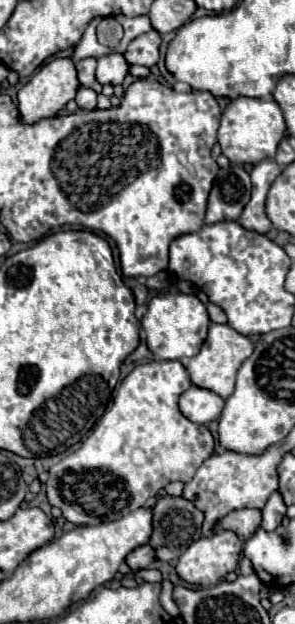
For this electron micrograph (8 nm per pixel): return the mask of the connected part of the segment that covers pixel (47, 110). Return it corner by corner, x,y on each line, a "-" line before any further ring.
53,58
49,60
47,64
43,64
35,74
33,78
19,90
17,94
17,100
19,100
19,112
21,112
21,118
23,122
37,122
37,120
43,120
43,118
51,118
55,116
59,110
65,108
65,104
69,100
75,98
77,94
77,88
79,88
79,80
77,80
77,70
75,70
75,62
71,58

